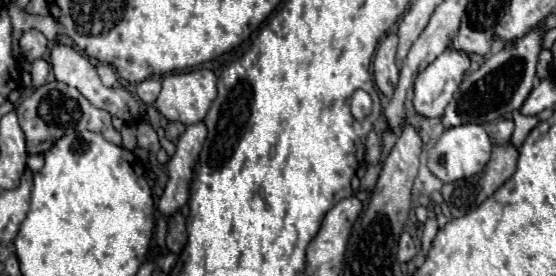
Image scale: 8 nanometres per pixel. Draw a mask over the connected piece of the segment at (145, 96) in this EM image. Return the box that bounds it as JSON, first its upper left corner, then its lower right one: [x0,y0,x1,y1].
[136,78,160,104]

